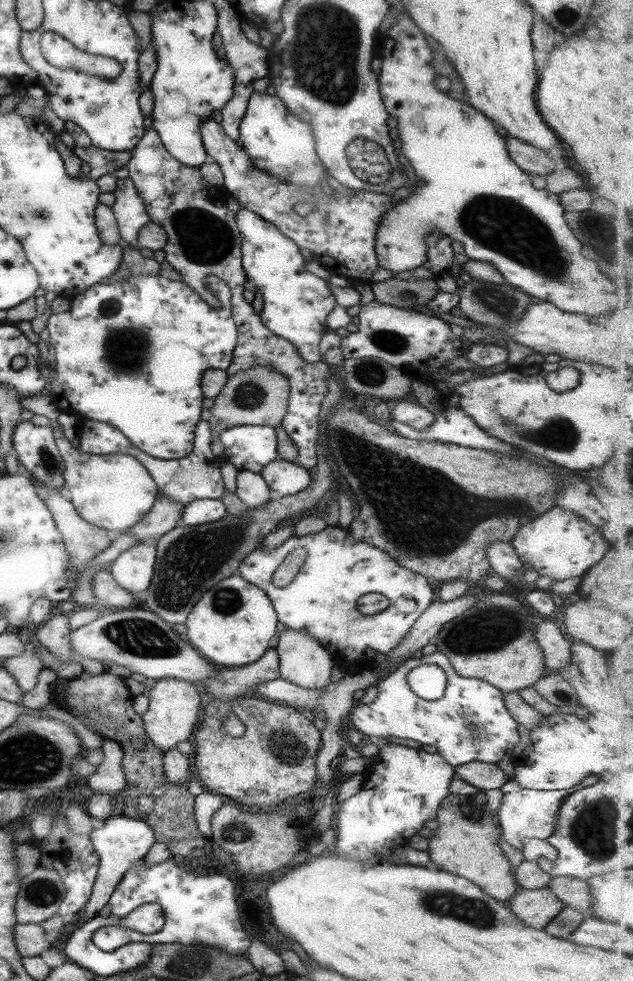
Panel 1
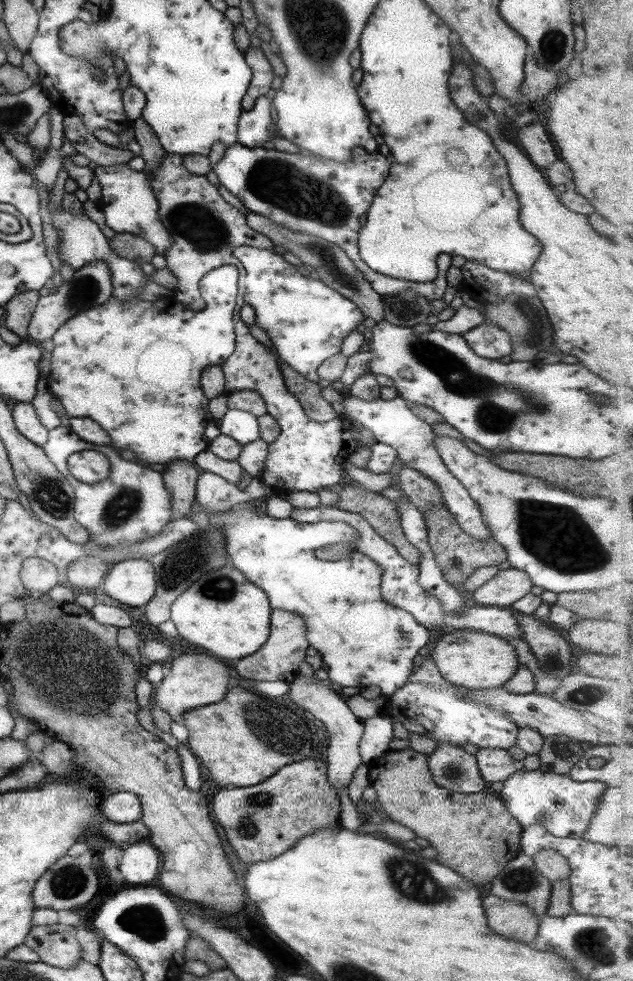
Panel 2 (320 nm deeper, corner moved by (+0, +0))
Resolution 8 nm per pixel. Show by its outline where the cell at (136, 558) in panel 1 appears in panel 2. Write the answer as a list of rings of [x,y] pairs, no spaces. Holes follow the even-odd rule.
[[[143,559],[117,561],[103,579],[103,592],[127,606],[145,606],[154,595],[155,573]]]

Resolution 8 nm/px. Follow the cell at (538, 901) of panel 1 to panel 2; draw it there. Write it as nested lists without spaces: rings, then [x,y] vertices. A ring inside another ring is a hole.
[[[484,891],[480,898],[486,925],[497,935],[531,946],[539,920],[534,912],[520,902],[497,898]]]

